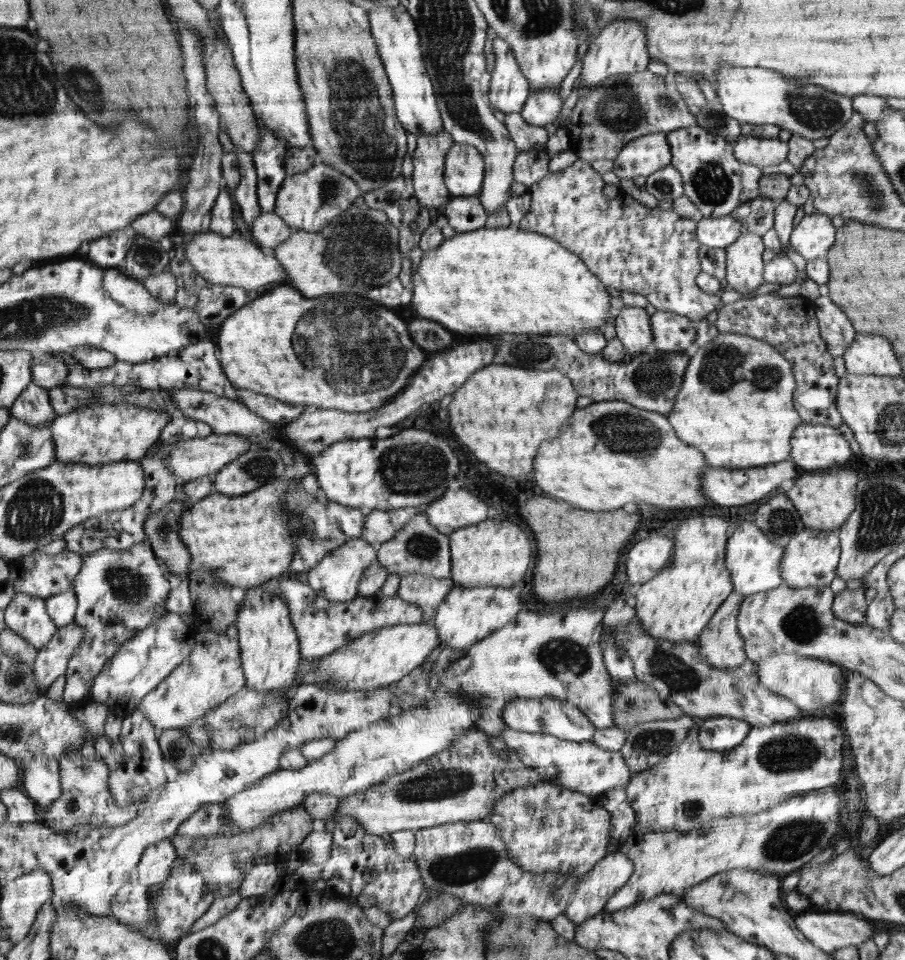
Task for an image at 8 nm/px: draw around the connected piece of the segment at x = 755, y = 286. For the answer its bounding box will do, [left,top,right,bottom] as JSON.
[725,231,767,293]

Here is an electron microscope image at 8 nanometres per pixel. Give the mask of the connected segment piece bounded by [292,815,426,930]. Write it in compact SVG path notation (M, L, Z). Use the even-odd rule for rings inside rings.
M344 815L343 819L340 819L331 827L331 833L333 834L333 843L328 860L319 864L309 861L302 863L292 871L292 879L299 882L313 883L320 880L320 878L326 881L331 878L341 878L344 882L350 884L352 890L351 901L363 910L372 924L376 924L379 928L384 928L384 930L398 920L409 918L418 903L422 902L426 892L426 886L422 880L414 854L412 854L412 857L406 858L392 853L388 848L388 842L376 839L368 831L365 831L363 826L351 816Z

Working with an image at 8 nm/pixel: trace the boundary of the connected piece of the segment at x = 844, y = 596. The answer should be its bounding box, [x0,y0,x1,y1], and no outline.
[833,588,867,624]

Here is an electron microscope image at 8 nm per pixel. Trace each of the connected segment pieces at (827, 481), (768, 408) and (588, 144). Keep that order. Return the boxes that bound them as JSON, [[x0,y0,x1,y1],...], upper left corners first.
[[786,467,858,532],[667,332,802,468],[565,69,696,163]]

